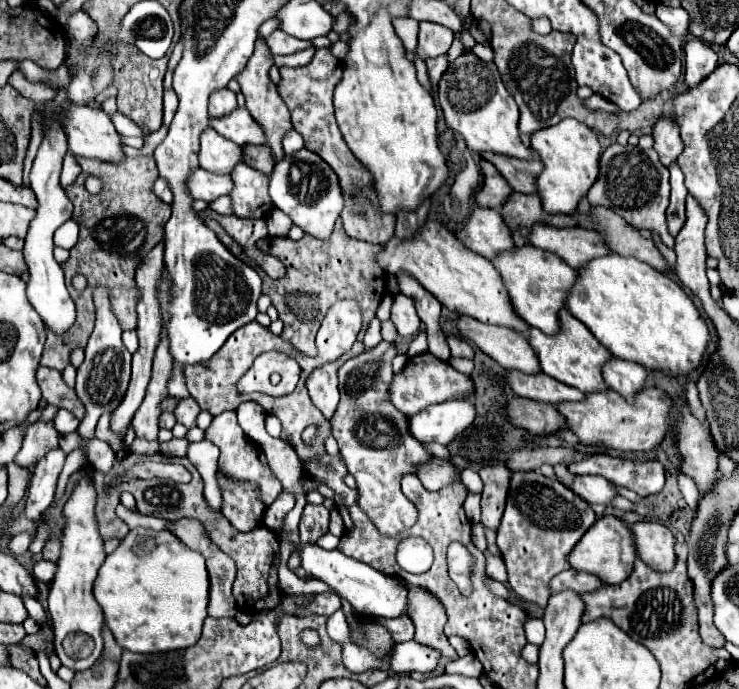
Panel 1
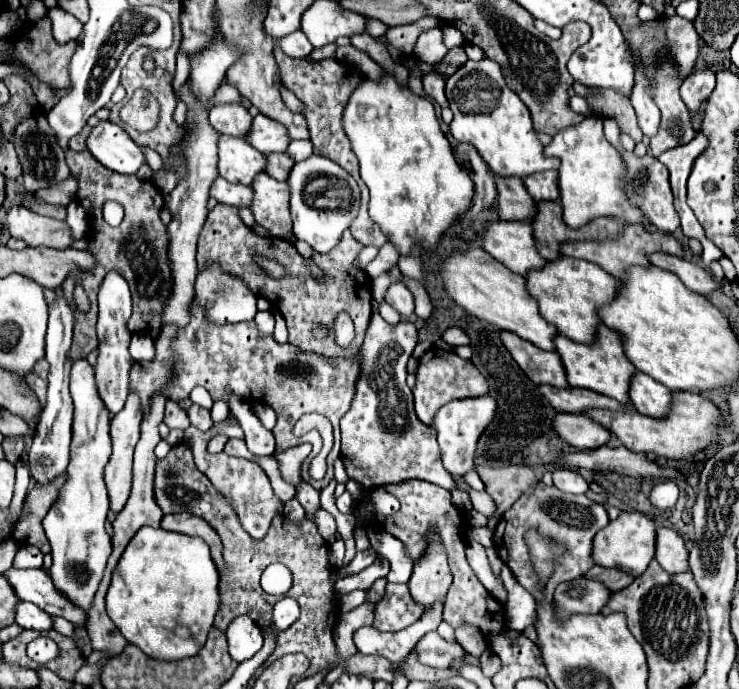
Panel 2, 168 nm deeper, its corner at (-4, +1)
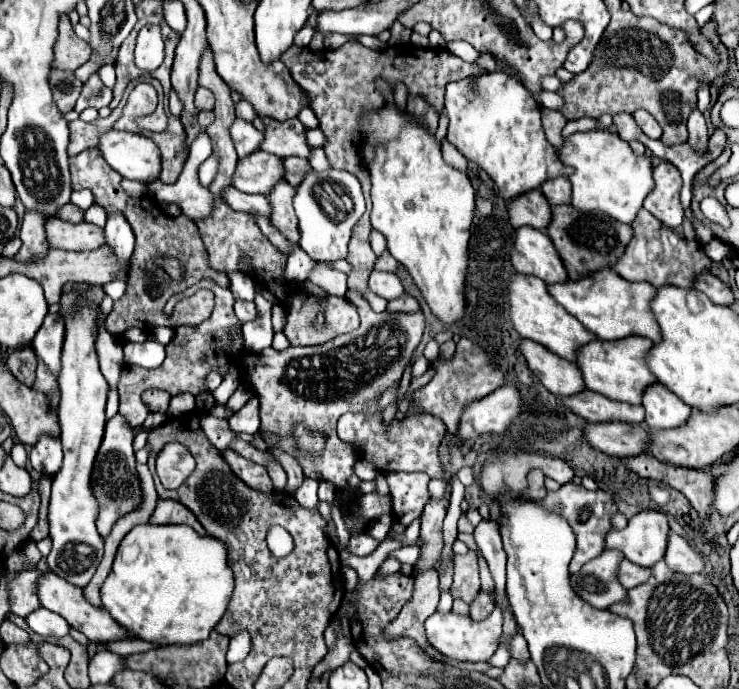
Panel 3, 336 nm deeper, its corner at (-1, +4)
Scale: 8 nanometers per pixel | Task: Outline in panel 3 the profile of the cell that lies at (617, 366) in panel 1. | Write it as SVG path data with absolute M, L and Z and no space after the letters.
M654 382L644 388L642 406L646 410L646 424L650 428L676 428L682 426L690 416L690 406L684 404L666 386Z

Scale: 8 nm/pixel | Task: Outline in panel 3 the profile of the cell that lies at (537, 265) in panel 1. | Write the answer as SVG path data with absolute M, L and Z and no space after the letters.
M604 268L592 274L580 276L578 280L550 284L548 292L558 304L566 308L568 314L572 314L598 340L618 340L630 334L648 336L652 342L660 340L658 324L648 308L648 302L656 290L648 282L628 282L620 278L614 270Z

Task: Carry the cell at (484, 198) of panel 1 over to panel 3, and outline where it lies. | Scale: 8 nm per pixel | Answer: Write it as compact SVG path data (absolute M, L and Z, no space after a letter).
M530 190L514 200L506 202L508 218L514 228L532 226L544 230L550 224L550 204L542 196L540 190Z

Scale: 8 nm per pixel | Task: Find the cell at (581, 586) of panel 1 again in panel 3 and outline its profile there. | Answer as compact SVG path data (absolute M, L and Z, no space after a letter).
M622 560L622 564L620 564L620 568L618 568L618 580L620 580L620 584L626 588L626 590L630 590L630 588L634 588L634 586L638 586L638 584L642 584L642 582L646 582L650 578L650 568L642 568L642 566L636 566L636 564L632 564L630 560Z

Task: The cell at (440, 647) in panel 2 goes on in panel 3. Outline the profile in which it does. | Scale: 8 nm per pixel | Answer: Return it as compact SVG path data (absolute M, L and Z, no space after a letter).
M494 608L494 612L484 620L484 622L474 622L468 616L458 616L458 614L440 614L434 612L426 620L426 638L428 642L446 658L454 660L464 660L464 662L484 662L488 660L496 648L498 648L498 638L502 634L502 610Z

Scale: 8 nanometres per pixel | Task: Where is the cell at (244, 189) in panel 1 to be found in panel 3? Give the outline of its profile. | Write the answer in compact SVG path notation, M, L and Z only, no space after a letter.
M280 180L268 194L268 200L270 200L270 206L272 206L272 216L270 216L270 222L290 240L290 242L298 242L300 238L300 232L298 232L298 220L296 220L296 214L294 214L294 208L292 208L292 198L294 198L296 190Z

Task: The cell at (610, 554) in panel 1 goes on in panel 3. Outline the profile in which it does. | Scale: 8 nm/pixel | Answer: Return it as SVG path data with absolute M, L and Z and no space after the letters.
M644 510L634 514L628 520L626 528L612 528L606 534L604 548L618 550L630 562L650 568L652 564L662 560L666 552L668 530L670 528L666 522L666 514L658 510Z

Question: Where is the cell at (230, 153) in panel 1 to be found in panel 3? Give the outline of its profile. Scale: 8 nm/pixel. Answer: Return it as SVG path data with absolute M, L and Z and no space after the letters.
M256 150L238 160L232 176L232 186L250 194L268 194L270 188L282 180L282 160L268 152Z

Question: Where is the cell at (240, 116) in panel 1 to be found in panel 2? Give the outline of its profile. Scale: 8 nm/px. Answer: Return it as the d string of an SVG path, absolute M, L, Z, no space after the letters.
M257 115L253 119L253 127L251 133L247 135L247 141L257 151L269 155L269 153L285 153L291 143L291 137L287 135L287 129L281 123L265 115Z

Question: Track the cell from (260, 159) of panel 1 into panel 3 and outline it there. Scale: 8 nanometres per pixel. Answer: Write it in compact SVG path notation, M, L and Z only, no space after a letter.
M284 158L282 166L284 166L284 172L286 172L284 180L290 186L298 186L300 180L302 180L302 174L310 168L310 164L308 164L306 158Z

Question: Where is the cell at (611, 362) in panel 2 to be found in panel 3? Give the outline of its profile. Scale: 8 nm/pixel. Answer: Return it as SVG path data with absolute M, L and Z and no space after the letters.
M626 336L622 340L614 342L602 342L602 340L592 340L584 346L576 348L576 364L582 372L586 388L600 392L604 396L610 396L612 400L618 402L630 402L630 404L640 404L642 390L656 382L654 374L648 370L644 362L646 350L652 346L650 338L642 336Z

